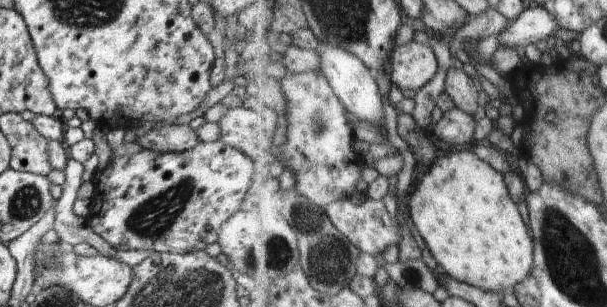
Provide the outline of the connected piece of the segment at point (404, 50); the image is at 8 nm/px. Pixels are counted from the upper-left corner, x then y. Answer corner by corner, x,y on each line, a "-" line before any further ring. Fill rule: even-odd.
412,40
396,48
387,81
395,82
401,89
419,91
439,74
439,70
441,62
435,48

